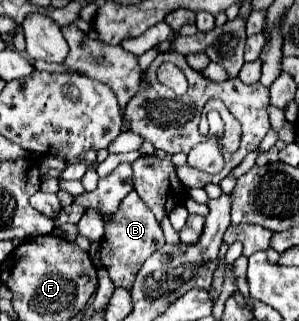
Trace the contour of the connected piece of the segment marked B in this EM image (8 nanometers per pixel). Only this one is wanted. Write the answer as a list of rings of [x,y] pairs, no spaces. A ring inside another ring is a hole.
[[[133,190],[133,192],[129,192],[127,198],[123,198],[119,212],[111,220],[105,222],[105,236],[103,236],[103,244],[101,244],[101,260],[103,260],[105,268],[109,270],[113,284],[131,292],[131,284],[135,282],[139,268],[163,244],[165,244],[165,236],[163,236],[163,230],[159,228],[159,222],[155,220],[155,216],[147,208],[147,204],[143,204],[143,200],[139,200],[137,192]]]

